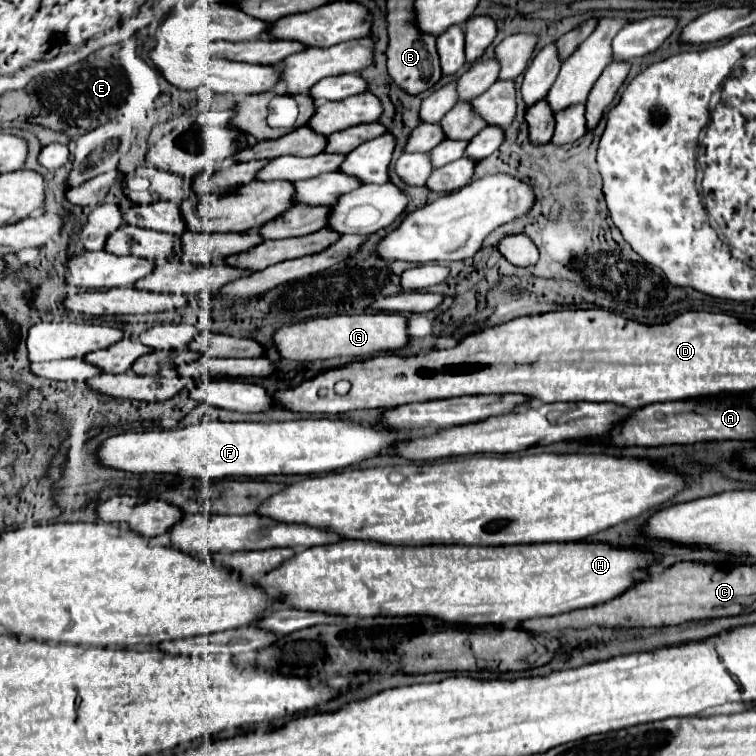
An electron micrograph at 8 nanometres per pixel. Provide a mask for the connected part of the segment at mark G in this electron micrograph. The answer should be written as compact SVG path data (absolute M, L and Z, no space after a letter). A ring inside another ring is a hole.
M364 313L364 315L332 315L284 325L274 333L274 341L282 357L294 361L318 361L332 357L370 359L374 353L396 353L410 343L408 321L400 313Z

